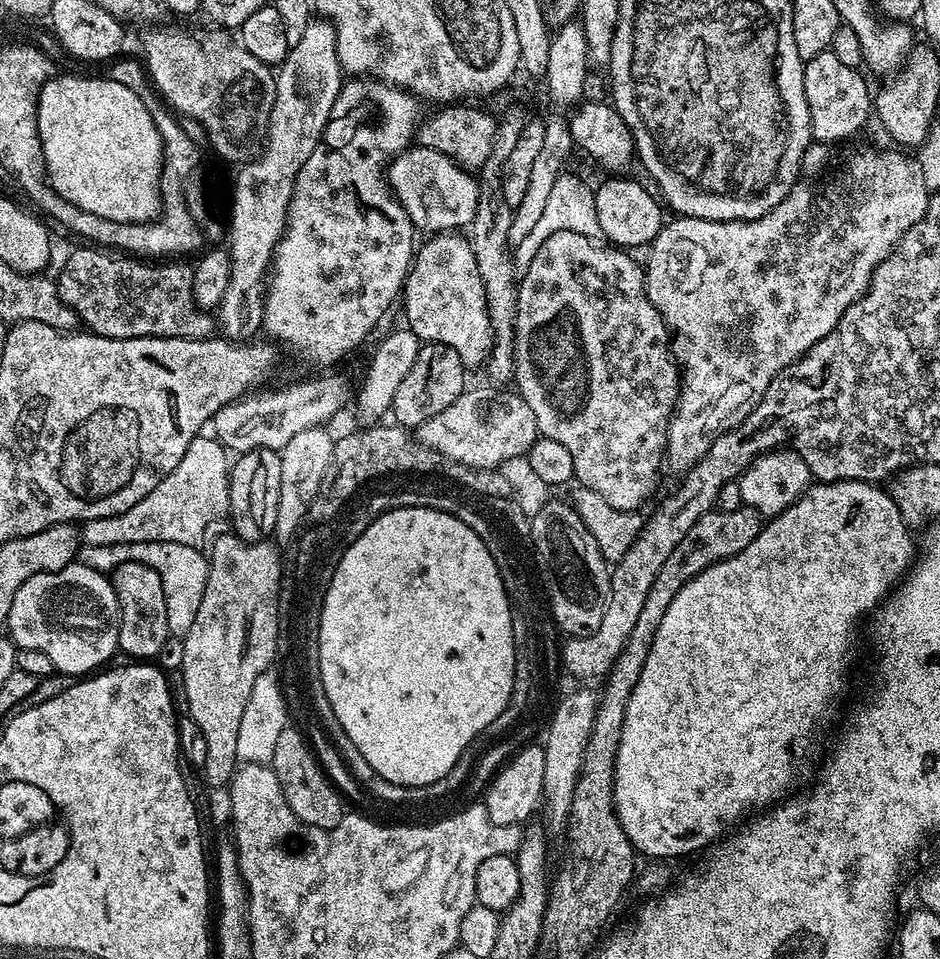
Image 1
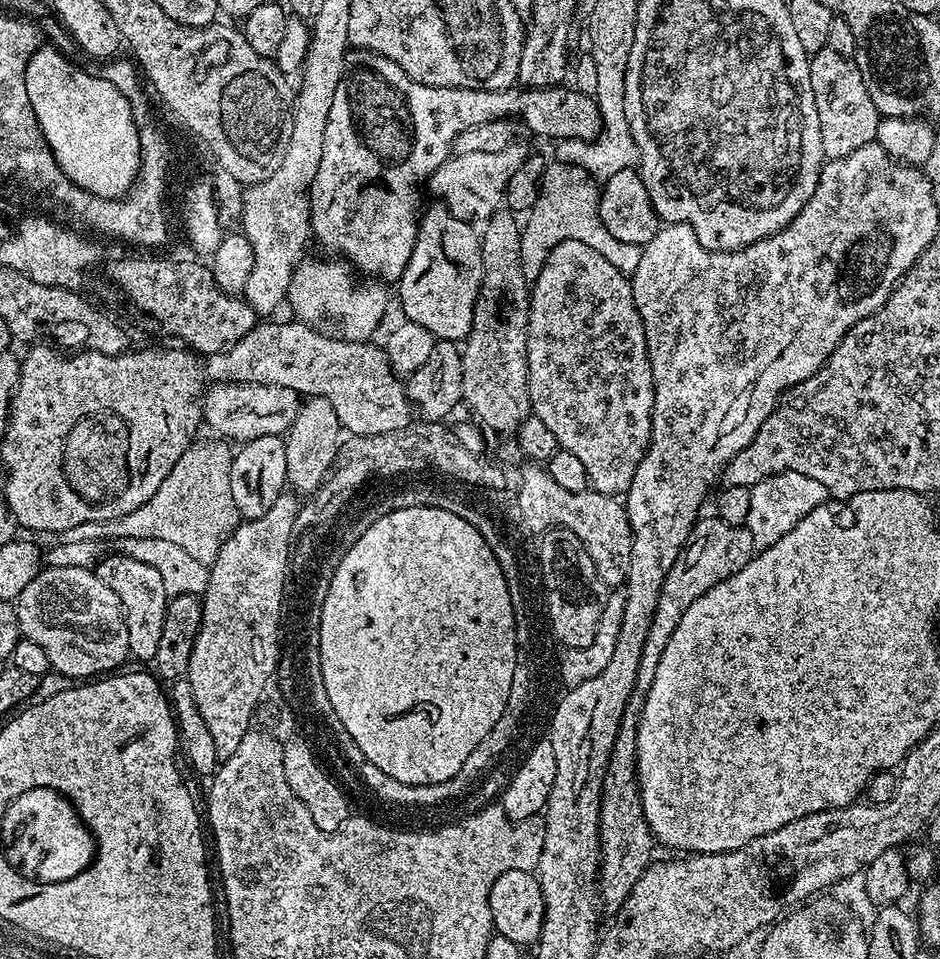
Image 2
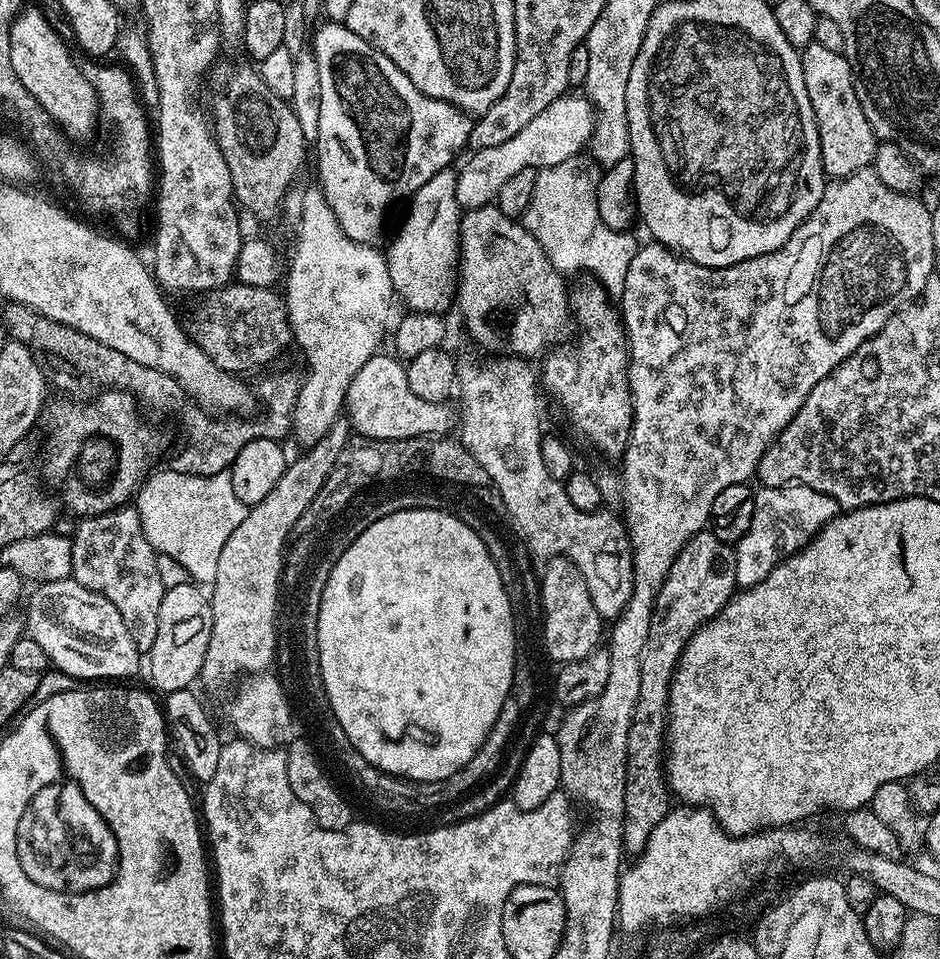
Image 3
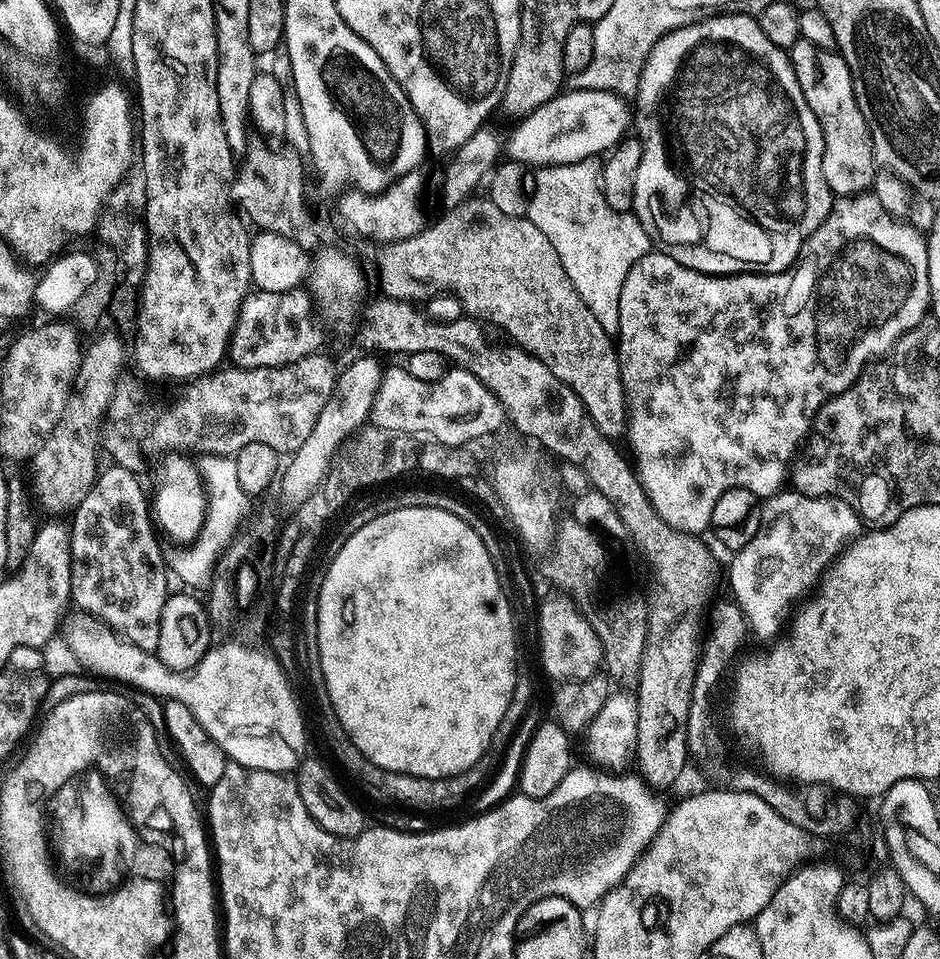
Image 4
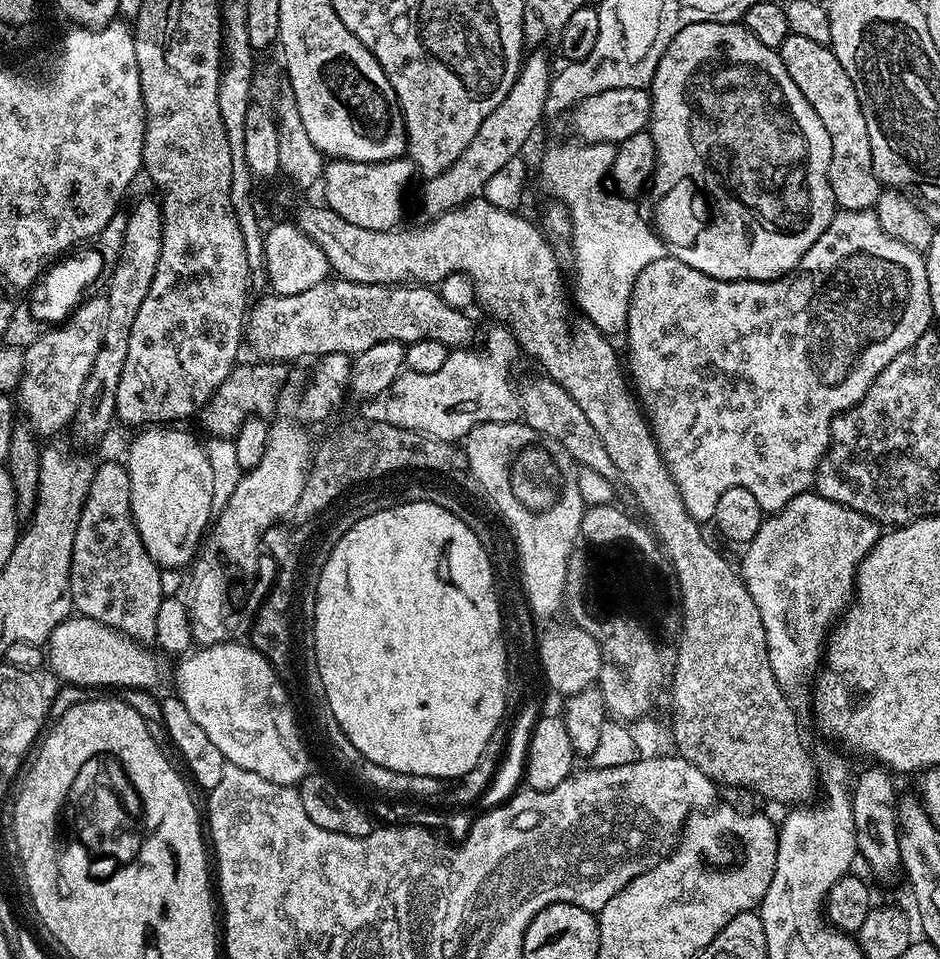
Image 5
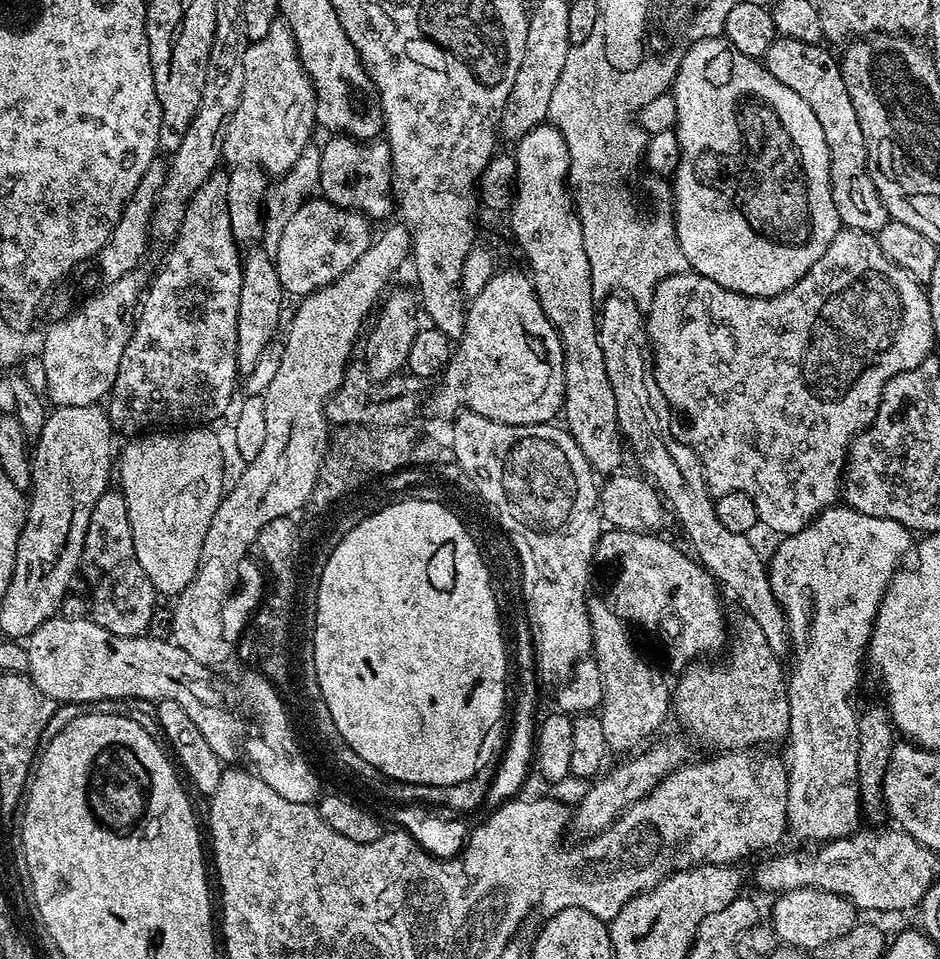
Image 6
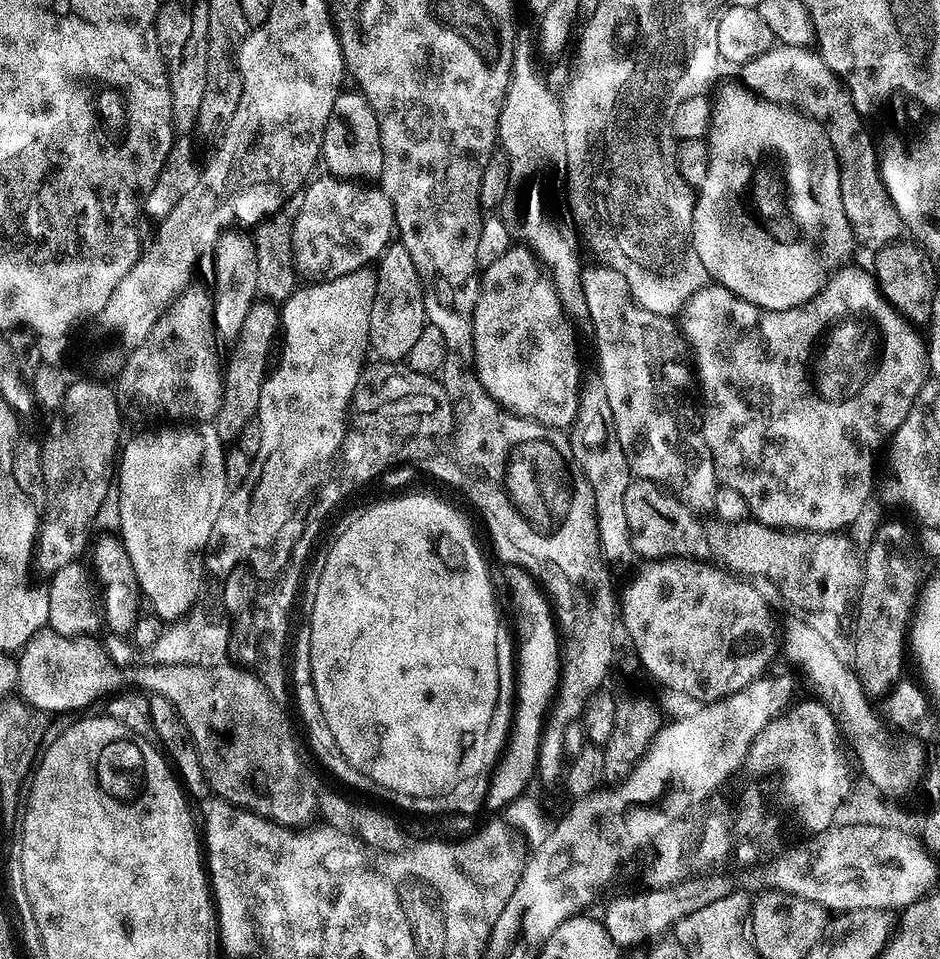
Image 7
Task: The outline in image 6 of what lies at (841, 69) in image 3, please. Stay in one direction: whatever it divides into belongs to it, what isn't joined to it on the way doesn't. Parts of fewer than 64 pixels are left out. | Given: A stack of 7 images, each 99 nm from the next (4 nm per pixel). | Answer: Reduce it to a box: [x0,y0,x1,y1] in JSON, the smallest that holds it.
[762,38,890,232]

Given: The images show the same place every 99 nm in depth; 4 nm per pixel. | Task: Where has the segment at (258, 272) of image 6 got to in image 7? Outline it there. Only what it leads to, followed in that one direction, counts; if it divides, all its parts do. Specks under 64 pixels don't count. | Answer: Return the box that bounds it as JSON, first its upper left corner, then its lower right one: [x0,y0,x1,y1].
[214,300,279,442]

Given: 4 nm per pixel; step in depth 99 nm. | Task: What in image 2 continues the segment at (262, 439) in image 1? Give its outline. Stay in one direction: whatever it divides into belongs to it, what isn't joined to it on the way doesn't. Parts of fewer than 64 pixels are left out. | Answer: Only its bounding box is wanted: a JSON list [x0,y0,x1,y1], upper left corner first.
[203,382,302,444]

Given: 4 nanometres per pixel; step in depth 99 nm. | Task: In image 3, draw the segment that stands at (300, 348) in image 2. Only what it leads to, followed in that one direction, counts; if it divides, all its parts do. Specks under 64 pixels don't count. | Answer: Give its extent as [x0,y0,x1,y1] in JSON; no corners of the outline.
[346,354,452,437]

